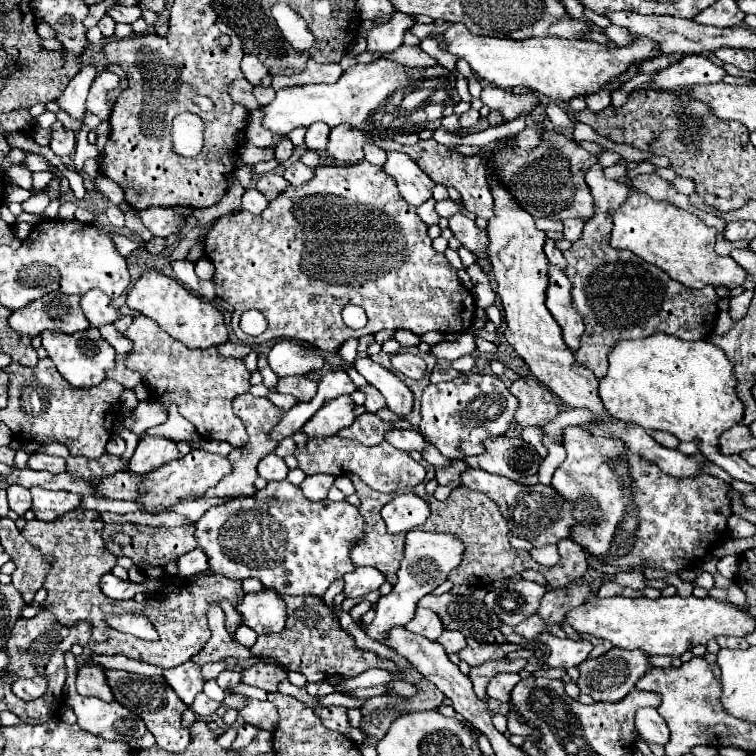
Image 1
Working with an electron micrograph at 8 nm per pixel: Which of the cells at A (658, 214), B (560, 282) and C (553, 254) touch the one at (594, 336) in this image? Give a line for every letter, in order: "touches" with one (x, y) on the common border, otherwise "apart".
A: touches (644, 259)
B: touches (575, 309)
C: touches (565, 260)

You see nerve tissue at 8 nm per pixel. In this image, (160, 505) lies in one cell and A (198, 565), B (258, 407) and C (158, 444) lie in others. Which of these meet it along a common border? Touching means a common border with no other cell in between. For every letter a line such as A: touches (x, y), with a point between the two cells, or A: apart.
A: apart
B: touches (221, 479)
C: touches (161, 465)

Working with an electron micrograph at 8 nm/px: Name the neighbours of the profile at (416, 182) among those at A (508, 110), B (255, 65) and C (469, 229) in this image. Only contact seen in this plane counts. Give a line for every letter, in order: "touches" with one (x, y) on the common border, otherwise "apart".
A: apart
B: apart
C: apart

